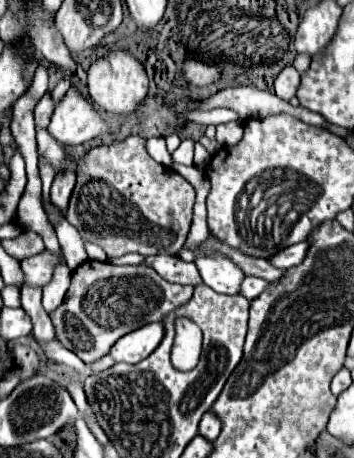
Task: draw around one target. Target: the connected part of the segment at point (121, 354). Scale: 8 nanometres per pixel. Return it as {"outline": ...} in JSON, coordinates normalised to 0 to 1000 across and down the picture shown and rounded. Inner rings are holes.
{"outline":[[[424,705],[424,710],[407,710],[401,718],[384,718],[379,727],[362,727],[356,736],[339,736],[316,753],[305,775],[322,788],[395,793],[452,753],[458,736],[463,736],[458,705]]]}

